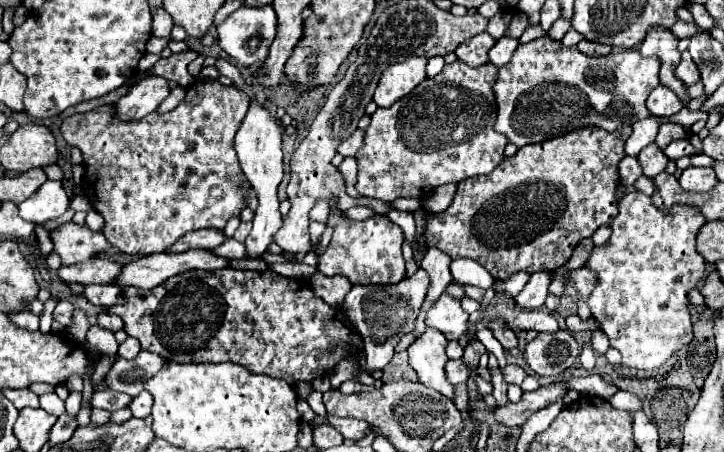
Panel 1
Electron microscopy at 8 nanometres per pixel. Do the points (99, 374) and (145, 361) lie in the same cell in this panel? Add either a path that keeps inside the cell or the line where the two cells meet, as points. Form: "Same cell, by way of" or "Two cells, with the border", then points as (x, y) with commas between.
Two cells, with the border (103, 381), (106, 377), (106, 374), (108, 374), (108, 372), (112, 369), (112, 366), (114, 365), (114, 362), (116, 361), (117, 357)

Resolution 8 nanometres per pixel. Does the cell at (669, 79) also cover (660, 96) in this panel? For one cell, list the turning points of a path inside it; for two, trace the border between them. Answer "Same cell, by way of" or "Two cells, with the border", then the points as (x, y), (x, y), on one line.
Two cells, with the border (661, 83), (664, 86), (670, 88), (670, 90), (673, 90), (682, 99), (682, 102), (684, 103), (685, 107)

